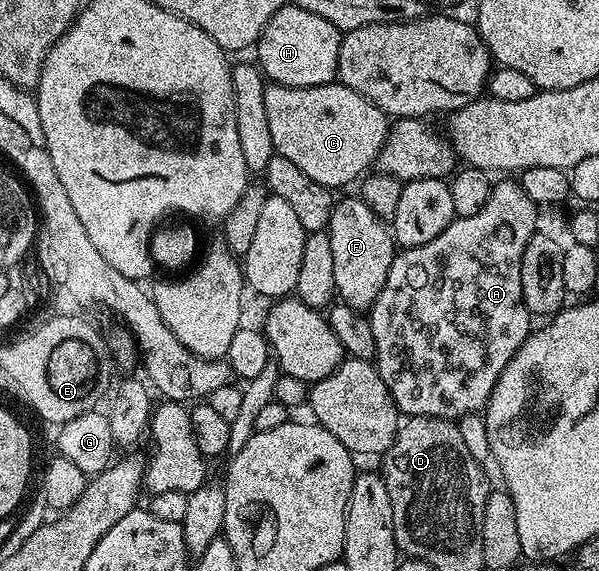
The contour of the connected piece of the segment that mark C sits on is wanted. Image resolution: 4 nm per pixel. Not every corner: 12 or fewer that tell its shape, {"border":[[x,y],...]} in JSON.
{"border":[[339,81],[267,84],[275,154],[331,189],[361,178],[388,115]]}

